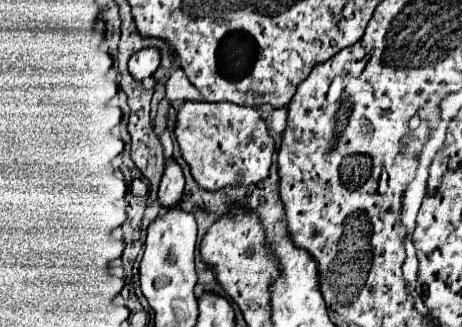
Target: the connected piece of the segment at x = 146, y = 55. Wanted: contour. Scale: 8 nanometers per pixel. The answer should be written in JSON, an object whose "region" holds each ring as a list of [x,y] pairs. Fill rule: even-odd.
{"region":[[[146,47],[146,49],[142,49],[142,51],[136,51],[136,53],[130,57],[128,69],[130,69],[130,73],[134,73],[134,77],[138,77],[138,79],[142,81],[142,79],[150,77],[150,75],[158,69],[160,59],[162,59],[160,49],[156,49],[156,47]]]}

